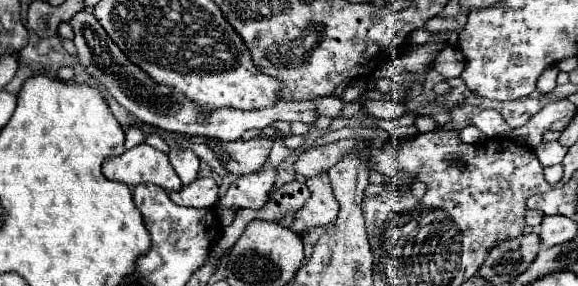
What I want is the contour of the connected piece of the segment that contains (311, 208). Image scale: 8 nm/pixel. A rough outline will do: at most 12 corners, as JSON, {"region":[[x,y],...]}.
{"region":[[327,172],[307,178],[311,198],[297,212],[297,234],[337,216]]}

